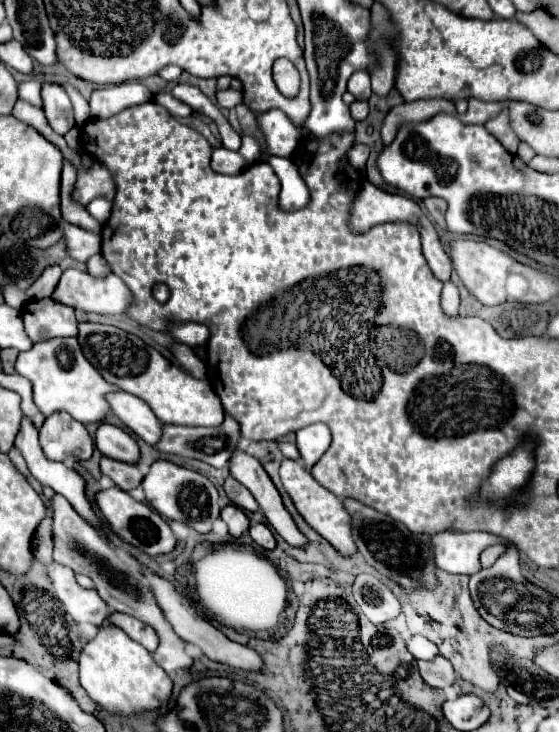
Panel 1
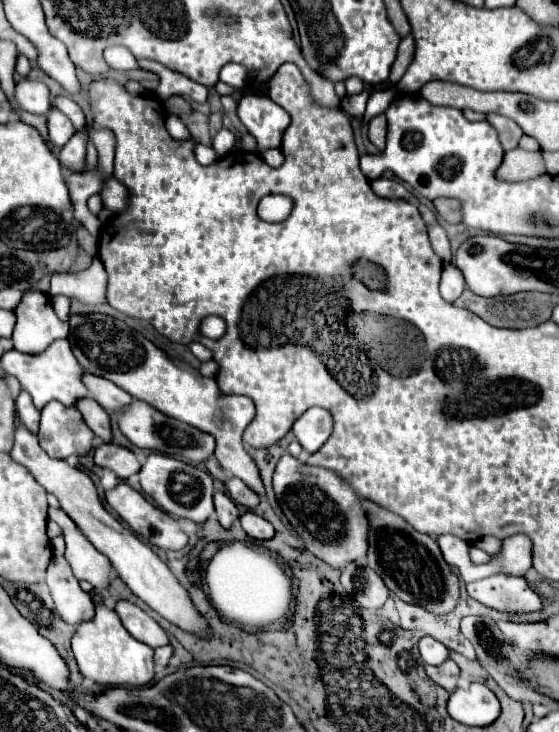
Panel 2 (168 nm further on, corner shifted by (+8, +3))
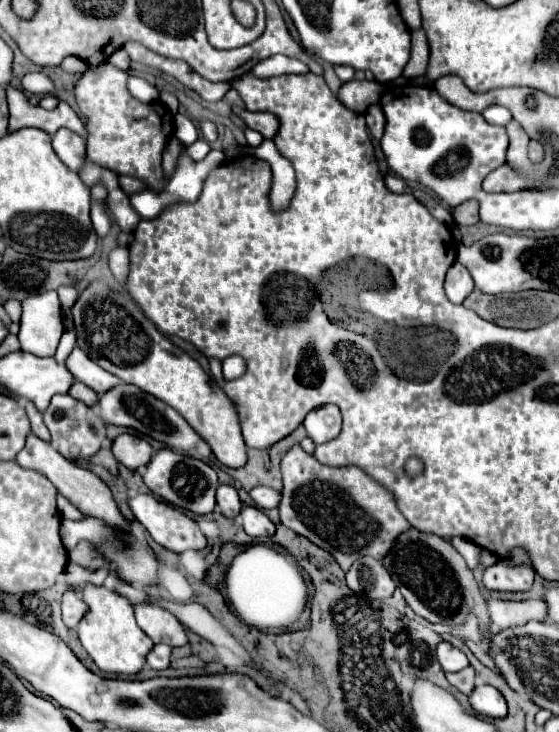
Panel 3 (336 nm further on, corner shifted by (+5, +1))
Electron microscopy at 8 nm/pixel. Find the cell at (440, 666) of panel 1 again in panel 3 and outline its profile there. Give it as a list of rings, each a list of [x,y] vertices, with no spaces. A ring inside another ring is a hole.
[[[465,667],[465,669],[457,671],[457,673],[445,673],[445,677],[455,689],[459,689],[465,695],[469,695],[473,691],[473,687],[475,687],[475,671],[473,671],[473,667]]]

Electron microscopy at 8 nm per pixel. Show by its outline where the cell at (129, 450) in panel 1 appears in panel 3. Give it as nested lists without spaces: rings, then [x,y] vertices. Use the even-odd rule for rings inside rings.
[[[75,381],[75,385],[71,387],[69,395],[71,395],[73,399],[85,403],[87,407],[95,407],[95,405],[99,403],[99,397],[95,395],[95,391],[91,391],[87,385],[83,385],[83,383],[79,383],[79,381]]]

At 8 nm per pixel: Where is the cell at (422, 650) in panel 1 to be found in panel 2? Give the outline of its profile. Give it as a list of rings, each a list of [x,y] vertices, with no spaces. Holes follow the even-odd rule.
[[[422,637],[420,639],[420,655],[428,665],[440,665],[442,661],[448,659],[450,653],[440,641],[436,641],[432,637]]]

